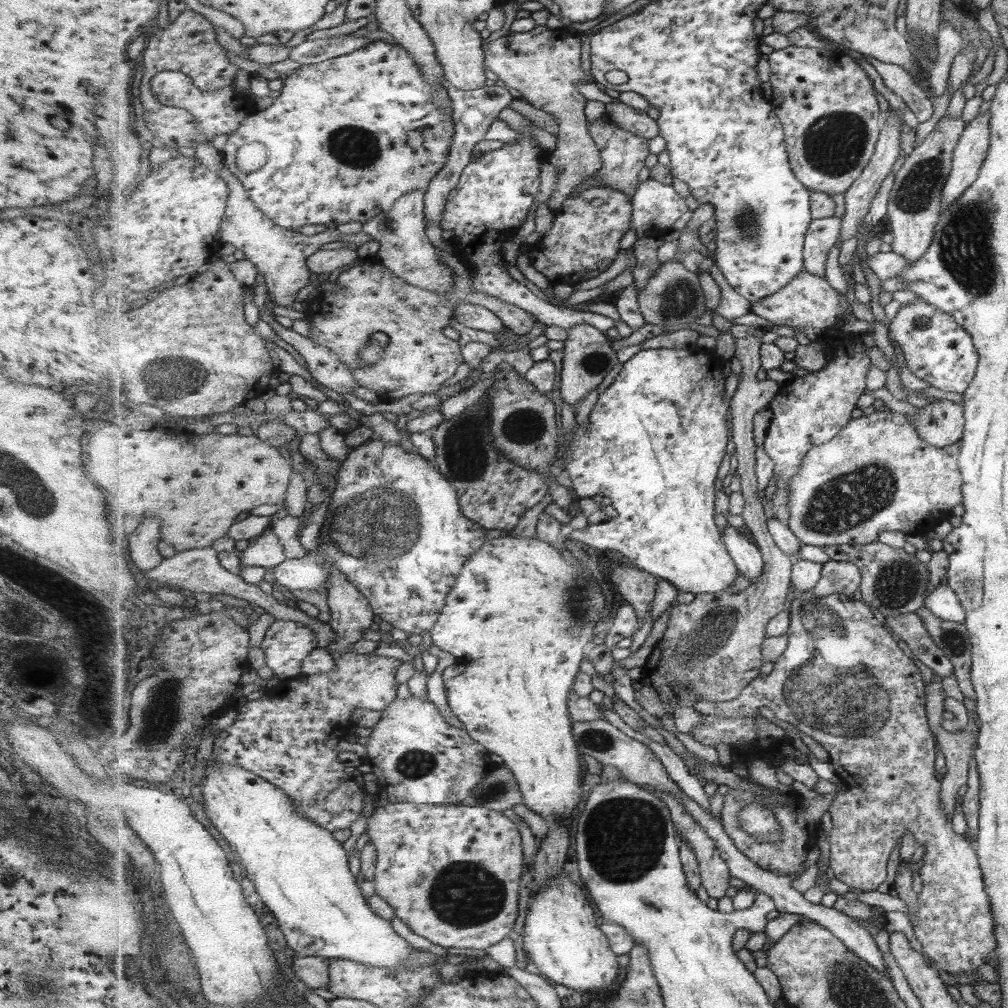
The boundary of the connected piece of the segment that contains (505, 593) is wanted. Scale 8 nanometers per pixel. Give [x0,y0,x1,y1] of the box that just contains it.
[430,532,605,822]

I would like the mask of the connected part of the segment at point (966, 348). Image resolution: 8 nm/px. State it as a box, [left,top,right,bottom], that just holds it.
[888,301,980,395]

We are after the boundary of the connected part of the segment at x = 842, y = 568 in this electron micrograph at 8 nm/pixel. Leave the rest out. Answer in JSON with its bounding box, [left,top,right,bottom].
[814,560,861,597]

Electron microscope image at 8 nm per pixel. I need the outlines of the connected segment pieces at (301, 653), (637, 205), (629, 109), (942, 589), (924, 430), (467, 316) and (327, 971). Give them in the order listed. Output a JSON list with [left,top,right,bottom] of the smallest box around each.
[[262,624,318,682],[631,178,689,240],[604,101,660,139],[925,584,967,623],[912,399,966,448],[453,303,506,333],[292,955,331,990]]

